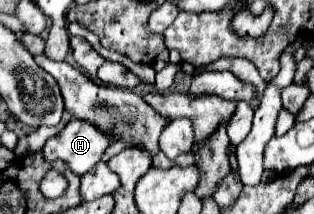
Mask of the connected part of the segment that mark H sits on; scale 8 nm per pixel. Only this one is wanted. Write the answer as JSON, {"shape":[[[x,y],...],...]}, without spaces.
{"shape":[[[71,120],[57,136],[47,140],[43,156],[49,162],[59,158],[67,162],[75,174],[83,176],[101,162],[101,156],[113,142],[113,132],[101,130],[89,120]]]}

